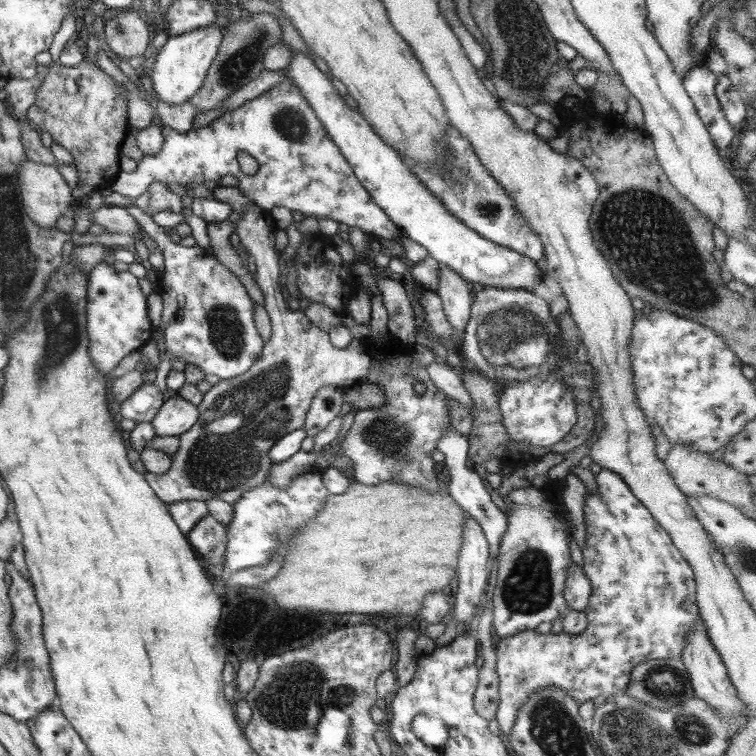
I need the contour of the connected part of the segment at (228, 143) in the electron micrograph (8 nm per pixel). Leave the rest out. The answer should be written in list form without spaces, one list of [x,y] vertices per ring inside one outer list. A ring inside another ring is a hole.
[[[283,80],[263,94],[245,101],[239,108],[225,111],[217,119],[187,132],[178,133],[165,125],[160,126],[163,144],[155,156],[143,155],[136,163],[133,172],[119,171],[115,180],[107,188],[108,192],[117,192],[135,200],[147,190],[152,182],[166,182],[166,184],[179,184],[182,187],[195,182],[203,184],[209,191],[217,186],[221,176],[229,174],[238,180],[239,192],[252,200],[259,210],[269,212],[273,206],[283,206],[289,211],[300,212],[303,217],[317,219],[331,219],[338,223],[343,222],[349,227],[357,227],[371,237],[395,240],[403,243],[405,236],[387,219],[387,216],[371,200],[367,191],[354,177],[353,171],[345,162],[339,149],[331,142],[320,120],[314,115],[314,110],[303,98],[301,91],[291,81]],[[243,150],[257,161],[258,169],[253,175],[242,174],[237,165],[237,152]]]

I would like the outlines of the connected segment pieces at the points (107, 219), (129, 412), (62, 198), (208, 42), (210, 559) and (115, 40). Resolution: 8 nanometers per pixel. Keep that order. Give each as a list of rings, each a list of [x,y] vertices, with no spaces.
[[[102,205],[95,212],[87,214],[91,223],[99,224],[107,233],[128,234],[134,240],[133,248],[139,258],[147,259],[149,251],[145,247],[140,226],[127,214],[127,209],[115,205]]]
[[[143,383],[133,391],[133,394],[120,404],[119,414],[125,420],[135,423],[151,422],[163,402],[162,392],[151,383]]]
[[[29,160],[18,164],[18,188],[25,215],[41,228],[55,228],[57,217],[67,213],[71,204],[70,188],[53,165]]]
[[[214,22],[205,28],[193,29],[177,36],[169,36],[160,51],[155,54],[151,72],[151,87],[159,101],[165,104],[183,104],[201,87],[208,66],[212,63],[221,42],[221,24]]]
[[[204,516],[186,534],[188,544],[203,564],[221,566],[225,555],[226,527],[212,516]]]
[[[136,6],[122,10],[119,16],[106,20],[103,30],[109,50],[117,57],[123,57],[133,63],[141,59],[149,42],[149,27],[141,20],[139,13],[140,10]]]

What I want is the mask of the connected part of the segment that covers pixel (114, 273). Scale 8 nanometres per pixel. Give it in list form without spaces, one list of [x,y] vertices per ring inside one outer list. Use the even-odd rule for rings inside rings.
[[[105,262],[97,263],[86,280],[85,330],[88,340],[88,355],[92,365],[102,374],[113,373],[122,358],[137,352],[153,338],[153,326],[147,318],[146,296],[140,291],[138,279],[129,271],[119,271]]]

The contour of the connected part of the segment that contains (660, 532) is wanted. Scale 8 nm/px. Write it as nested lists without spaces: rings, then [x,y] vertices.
[[[595,469],[595,494],[583,496],[585,542],[581,548],[582,571],[590,582],[590,595],[584,608],[587,626],[576,635],[561,632],[540,634],[533,630],[500,638],[495,647],[496,673],[499,679],[499,706],[494,718],[503,734],[509,734],[517,709],[530,694],[554,686],[571,697],[577,705],[599,696],[606,700],[622,692],[629,682],[630,670],[640,662],[680,656],[686,636],[698,619],[694,595],[694,576],[665,532],[649,511],[632,496],[627,485],[615,472]]]

